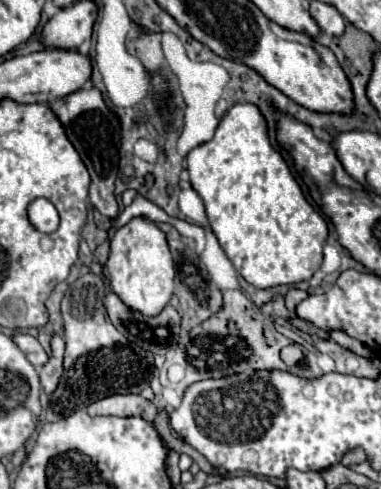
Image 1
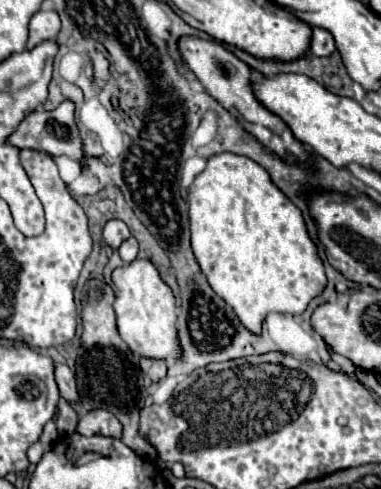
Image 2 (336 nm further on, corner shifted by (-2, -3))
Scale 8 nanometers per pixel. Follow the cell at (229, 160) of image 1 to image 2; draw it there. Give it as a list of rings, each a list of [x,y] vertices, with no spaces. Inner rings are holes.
[[[232,152],[210,156],[208,166],[194,178],[188,190],[188,204],[194,256],[212,290],[234,308],[250,332],[260,334],[260,324],[268,312],[302,314],[308,302],[324,290],[324,266],[318,258],[316,244],[308,236],[302,212],[270,180],[270,174],[258,162]]]

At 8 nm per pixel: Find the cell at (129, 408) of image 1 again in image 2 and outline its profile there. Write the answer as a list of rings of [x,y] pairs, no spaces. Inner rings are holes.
[[[90,410],[88,414],[84,414],[78,422],[78,432],[82,436],[94,436],[94,434],[102,434],[102,436],[114,436],[120,438],[122,436],[122,424],[120,420],[116,420],[116,416],[108,410]]]

